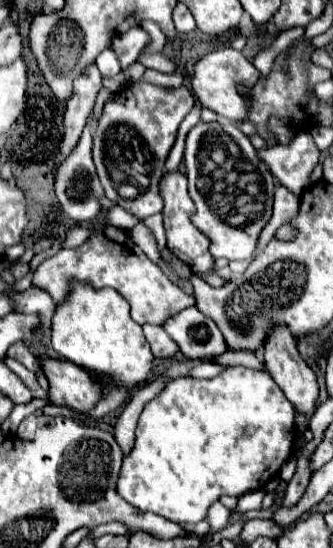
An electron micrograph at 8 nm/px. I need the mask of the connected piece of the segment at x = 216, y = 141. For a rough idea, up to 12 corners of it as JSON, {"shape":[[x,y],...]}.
{"shape":[[199,121],[183,155],[211,255],[251,259],[275,181],[241,129]]}

